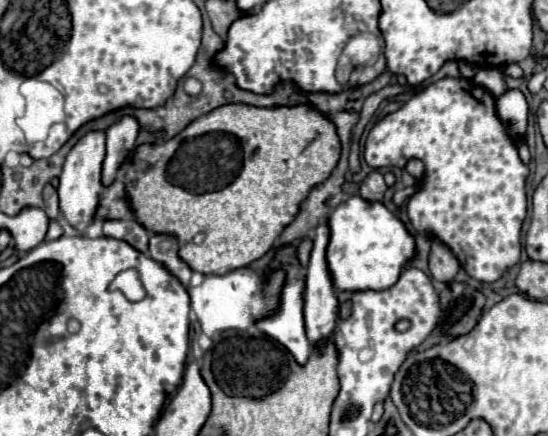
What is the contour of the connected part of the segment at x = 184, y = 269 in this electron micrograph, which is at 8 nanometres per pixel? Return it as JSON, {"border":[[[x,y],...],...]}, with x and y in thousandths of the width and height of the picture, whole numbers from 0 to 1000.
{"border":[[[277,534],[274,539],[274,585],[277,585],[277,594],[285,594],[288,603],[296,603],[314,631],[321,631],[332,654],[343,654],[350,617],[325,589],[325,571],[310,571],[307,580],[292,580],[288,567],[285,567],[288,553],[292,553],[292,539]]]}

